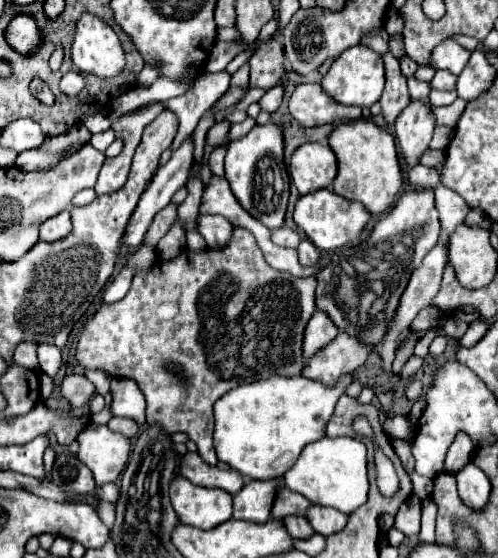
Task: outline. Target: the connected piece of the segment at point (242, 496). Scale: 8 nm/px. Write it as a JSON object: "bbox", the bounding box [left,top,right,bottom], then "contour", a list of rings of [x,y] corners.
{"bbox":[234,480,278,524],"contour":[[[278,480],[268,482],[248,482],[234,496],[234,518],[250,520],[256,524],[270,520],[270,510],[274,506],[274,498],[278,492]]]}

